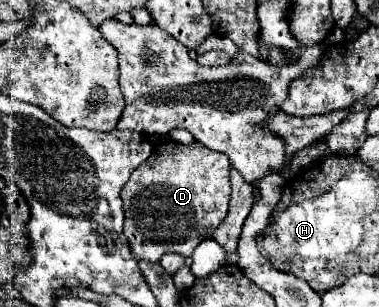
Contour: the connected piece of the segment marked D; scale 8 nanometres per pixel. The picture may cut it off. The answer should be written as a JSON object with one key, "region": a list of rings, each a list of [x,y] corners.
{"region":[[[166,142],[160,144],[152,154],[150,160],[140,164],[128,184],[122,188],[122,200],[124,200],[124,236],[128,238],[130,250],[136,260],[146,262],[160,262],[164,254],[176,252],[180,256],[190,256],[194,248],[206,240],[212,238],[220,222],[224,220],[228,212],[228,200],[230,200],[230,160],[222,152],[214,152],[206,148],[204,144],[178,144],[178,142]]]}

